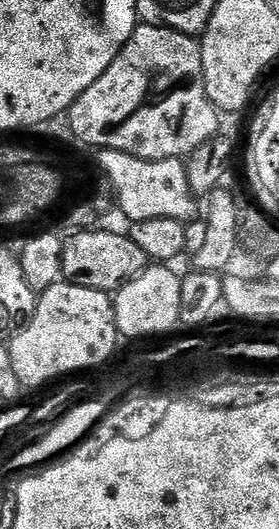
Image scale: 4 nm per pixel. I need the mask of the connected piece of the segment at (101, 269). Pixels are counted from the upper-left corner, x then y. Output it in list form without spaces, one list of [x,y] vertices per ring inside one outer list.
[[[77,231],[65,241],[65,250],[59,265],[65,274],[64,280],[74,285],[91,287],[95,291],[113,295],[131,279],[135,279],[147,267],[147,258],[139,247],[124,232],[95,233],[96,231]]]

